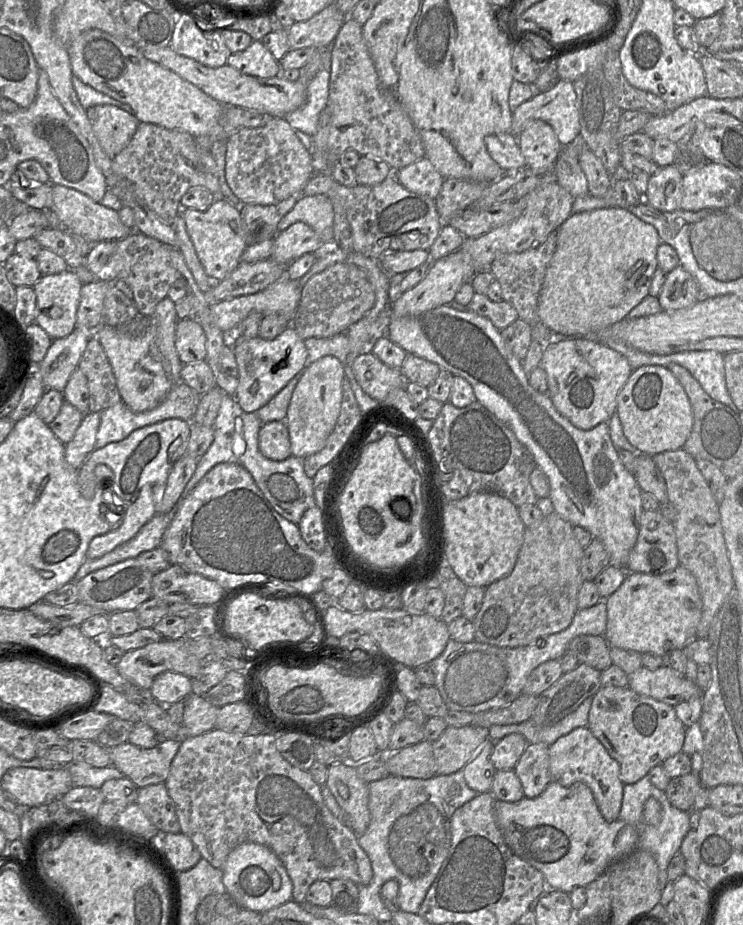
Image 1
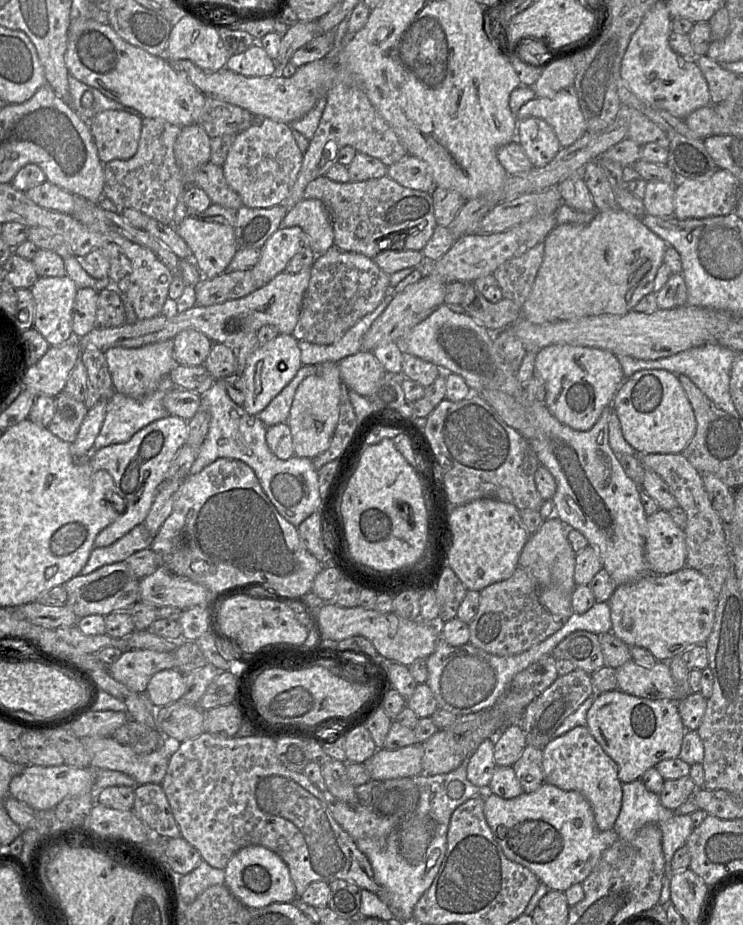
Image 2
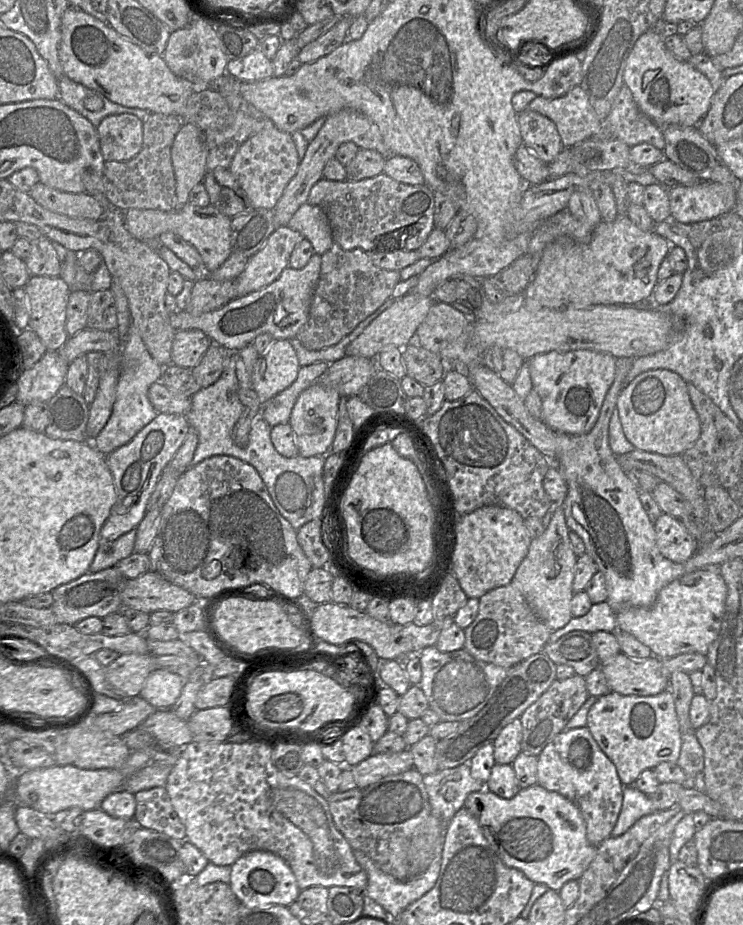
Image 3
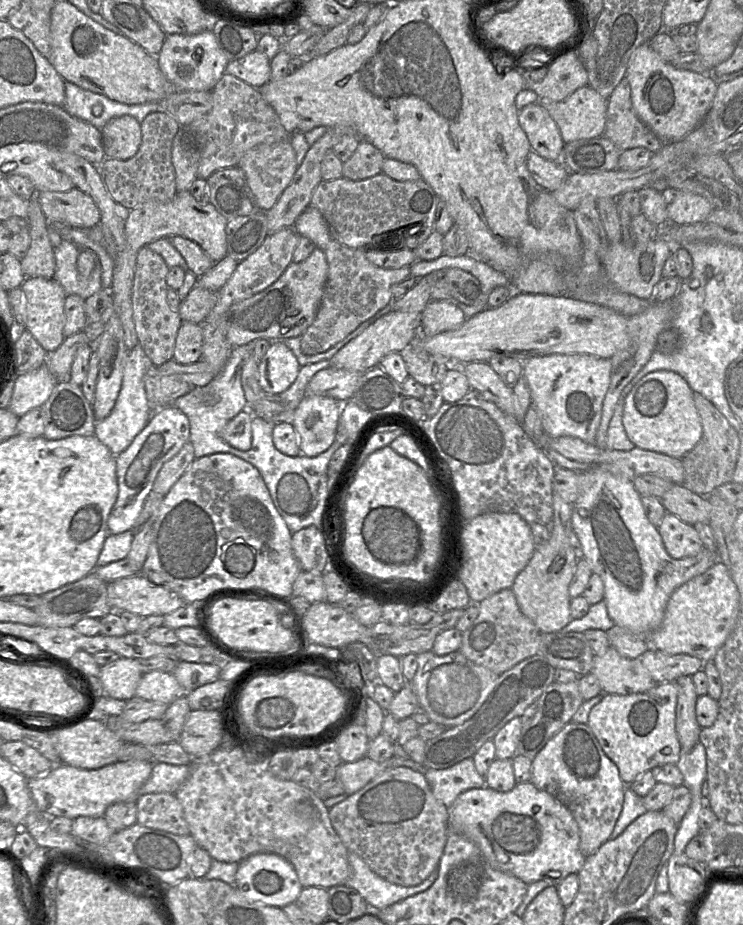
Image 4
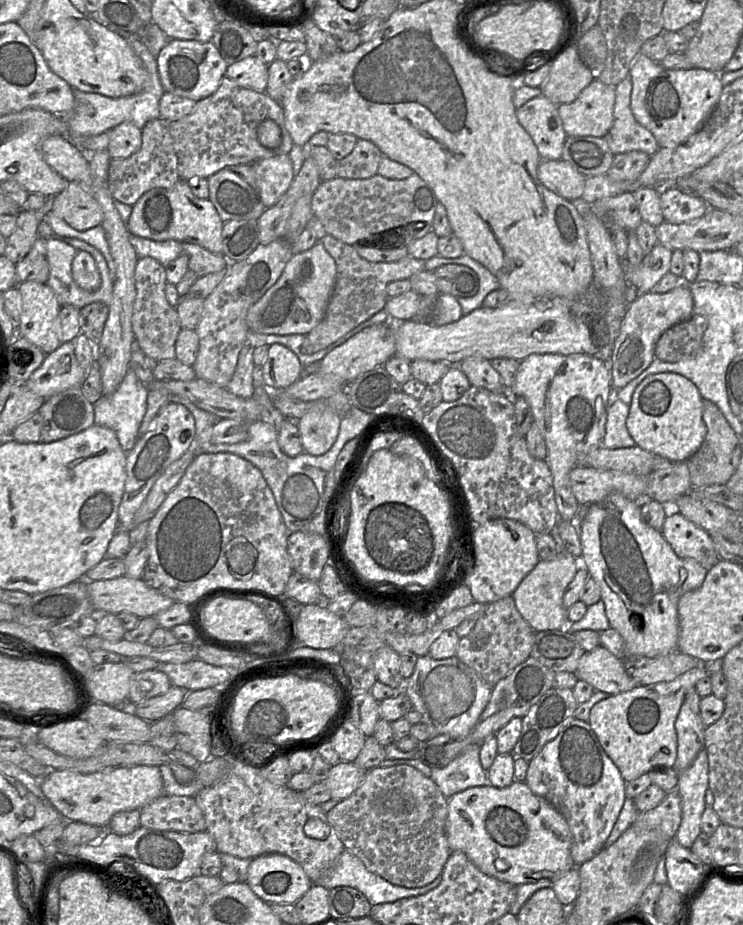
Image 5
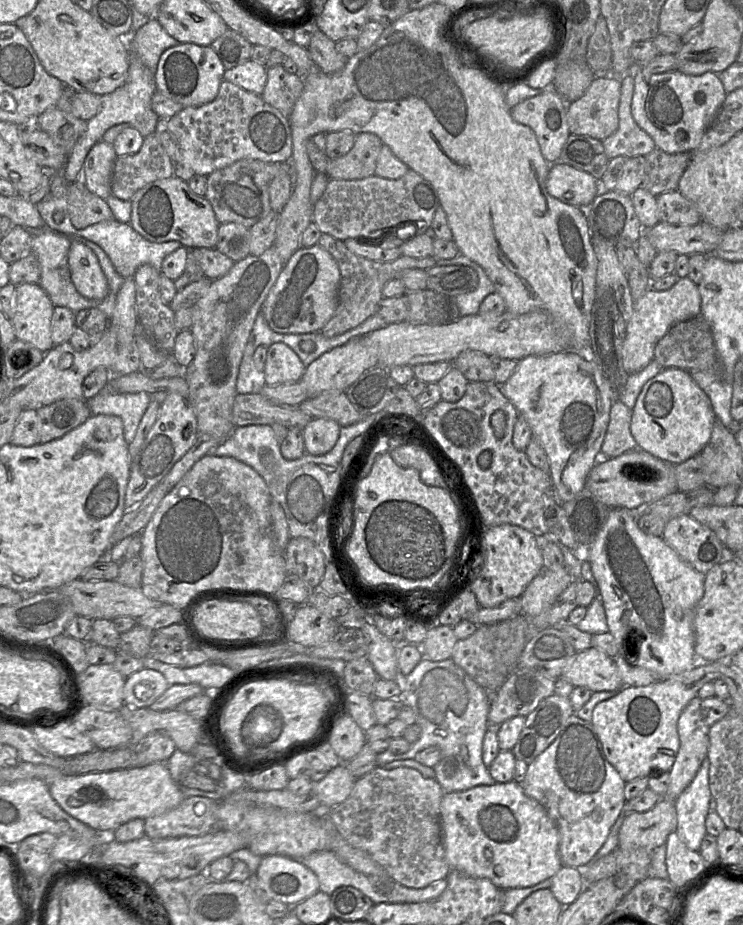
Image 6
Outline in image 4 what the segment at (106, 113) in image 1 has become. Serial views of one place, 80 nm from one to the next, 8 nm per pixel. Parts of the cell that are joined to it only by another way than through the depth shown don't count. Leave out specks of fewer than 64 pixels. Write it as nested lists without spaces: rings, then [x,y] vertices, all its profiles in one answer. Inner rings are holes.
[[[130,115],[109,120],[100,132],[106,158],[127,160],[141,145],[141,123]]]

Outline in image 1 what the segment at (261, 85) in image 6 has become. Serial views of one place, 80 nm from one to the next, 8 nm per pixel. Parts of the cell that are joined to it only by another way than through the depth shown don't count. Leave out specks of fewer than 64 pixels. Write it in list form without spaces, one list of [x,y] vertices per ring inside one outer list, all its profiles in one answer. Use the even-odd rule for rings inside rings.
[[[253,40],[241,52],[231,53],[226,64],[244,74],[261,78],[272,78],[277,76],[280,71],[283,71],[279,61],[273,57],[260,40]]]

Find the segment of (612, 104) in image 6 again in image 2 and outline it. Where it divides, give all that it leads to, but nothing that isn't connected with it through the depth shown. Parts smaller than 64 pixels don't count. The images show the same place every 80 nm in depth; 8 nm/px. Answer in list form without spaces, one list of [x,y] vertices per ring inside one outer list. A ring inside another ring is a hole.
[[[573,85],[561,90],[553,98],[536,97],[528,101],[516,115],[518,121],[530,117],[541,118],[549,123],[562,147],[572,145],[588,131]]]

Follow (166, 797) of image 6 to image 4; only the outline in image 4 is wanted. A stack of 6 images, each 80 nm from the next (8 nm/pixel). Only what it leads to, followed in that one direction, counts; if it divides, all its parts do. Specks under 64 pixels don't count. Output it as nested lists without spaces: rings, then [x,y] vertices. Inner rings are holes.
[[[131,759],[89,770],[69,764],[57,764],[44,775],[28,779],[28,788],[35,806],[49,817],[103,817],[107,807],[115,802],[136,802],[141,787],[151,775],[154,763]]]

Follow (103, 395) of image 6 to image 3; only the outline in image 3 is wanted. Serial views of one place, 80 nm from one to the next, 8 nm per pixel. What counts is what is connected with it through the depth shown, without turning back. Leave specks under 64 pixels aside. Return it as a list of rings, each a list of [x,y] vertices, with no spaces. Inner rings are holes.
[[[130,315],[129,332],[124,343],[121,344],[121,373],[112,412],[100,433],[93,440],[89,440],[98,451],[108,455],[127,444],[157,416],[158,412],[149,401],[148,389],[151,384],[160,381],[163,369],[150,355]]]

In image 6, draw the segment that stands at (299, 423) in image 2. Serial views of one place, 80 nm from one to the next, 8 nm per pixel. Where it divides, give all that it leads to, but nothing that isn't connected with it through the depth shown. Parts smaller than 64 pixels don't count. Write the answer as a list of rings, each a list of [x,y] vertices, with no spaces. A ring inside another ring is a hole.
[[[312,418],[303,428],[303,441],[306,454],[320,456],[335,446],[341,426],[331,419]]]

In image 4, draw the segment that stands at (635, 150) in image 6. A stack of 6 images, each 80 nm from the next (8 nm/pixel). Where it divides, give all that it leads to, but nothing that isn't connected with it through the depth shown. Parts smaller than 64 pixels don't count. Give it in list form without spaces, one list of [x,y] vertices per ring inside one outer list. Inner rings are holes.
[[[626,77],[608,99],[604,137],[622,151],[644,147],[656,153],[664,146],[664,142],[636,113],[631,98],[631,86]]]

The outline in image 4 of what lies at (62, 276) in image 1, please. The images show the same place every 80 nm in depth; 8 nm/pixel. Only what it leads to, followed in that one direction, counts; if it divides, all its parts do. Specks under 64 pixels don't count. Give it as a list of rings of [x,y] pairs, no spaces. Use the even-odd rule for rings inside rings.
[[[28,277],[21,285],[25,296],[26,322],[29,331],[47,354],[64,341],[64,303],[67,297],[54,279]]]

